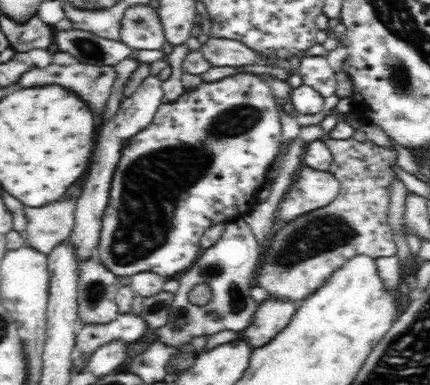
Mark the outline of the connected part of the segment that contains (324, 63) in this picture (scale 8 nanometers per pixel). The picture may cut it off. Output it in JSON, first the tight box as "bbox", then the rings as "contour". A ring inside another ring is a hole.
{"bbox":[297,55,336,99],"contour":[[[324,55],[306,56],[301,59],[297,69],[302,77],[302,83],[311,87],[324,99],[336,95],[336,71],[332,69]]]}

